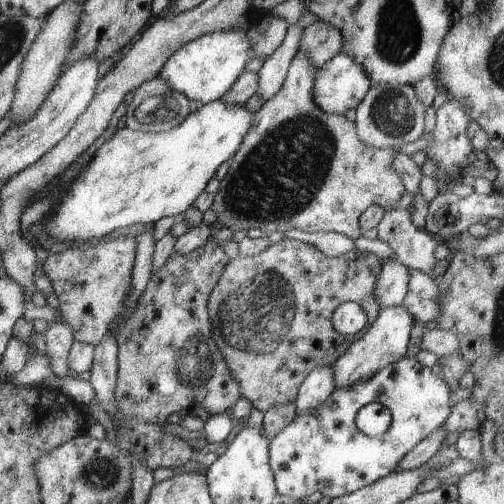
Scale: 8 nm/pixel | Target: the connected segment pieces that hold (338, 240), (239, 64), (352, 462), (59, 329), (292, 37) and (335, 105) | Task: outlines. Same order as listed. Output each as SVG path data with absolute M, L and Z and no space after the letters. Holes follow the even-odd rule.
M292 229L284 234L284 238L302 241L315 246L327 257L337 257L355 248L354 241L351 238L334 231L306 233L298 229Z
M230 29L206 33L186 43L170 55L159 70L159 76L172 90L198 102L209 103L224 96L231 84L244 72L245 64L254 57L247 34Z
M406 356L379 370L364 382L332 391L324 404L306 414L297 414L295 419L269 442L269 465L274 473L279 500L298 501L314 492L320 492L330 498L341 497L392 473L414 446L433 430L443 426L443 422L451 413L450 393L451 388L443 378L422 366L416 359ZM368 403L382 403L392 417L390 426L374 438L362 434L355 423L358 410Z
M52 321L50 329L44 333L46 354L51 364L52 372L58 378L68 377L69 350L73 339L73 330L66 323Z
M296 25L288 26L285 39L281 42L281 45L272 56L269 56L263 62L260 70L256 73L259 78L257 94L264 102L274 98L274 95L278 94L278 91L282 88L289 66L299 52L303 30L302 27Z
M338 53L316 70L313 101L320 110L328 114L344 115L350 108L356 108L362 102L372 84L370 77L357 62L354 62L353 58L350 58L347 54Z

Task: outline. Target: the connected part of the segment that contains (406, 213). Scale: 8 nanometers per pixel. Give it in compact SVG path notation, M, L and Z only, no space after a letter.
M406 191L396 202L393 207L385 209L385 215L378 223L377 238L386 242L394 251L394 260L406 265L409 269L418 269L419 271L430 274L434 265L438 262L434 258L435 245L439 240L432 236L426 230L420 230L414 226L411 219L409 205L413 202L413 196Z

